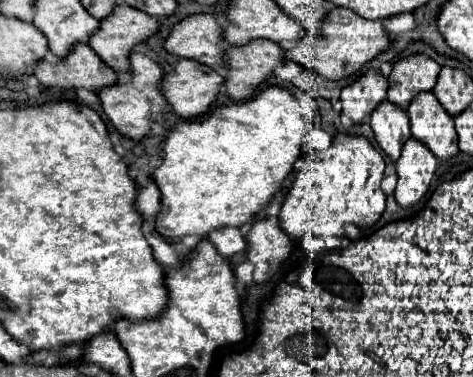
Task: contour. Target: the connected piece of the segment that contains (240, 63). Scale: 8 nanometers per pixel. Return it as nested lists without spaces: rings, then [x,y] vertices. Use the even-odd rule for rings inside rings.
[[[258,40],[244,48],[228,46],[226,60],[226,90],[230,98],[242,102],[252,98],[256,88],[274,74],[274,68],[286,62],[286,52],[276,42]]]

